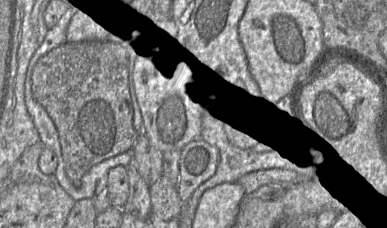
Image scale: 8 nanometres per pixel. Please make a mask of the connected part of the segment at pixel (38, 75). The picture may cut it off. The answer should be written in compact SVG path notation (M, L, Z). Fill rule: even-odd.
M104 42L65 43L42 56L32 72L34 99L46 110L58 132L67 177L75 187L95 165L130 151L139 132L133 126L133 107L122 54Z

